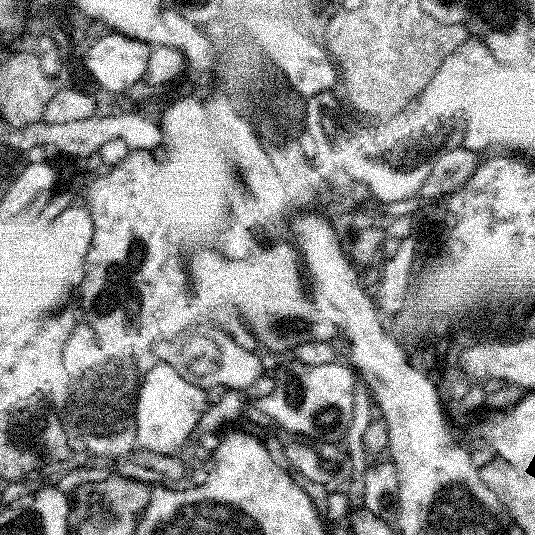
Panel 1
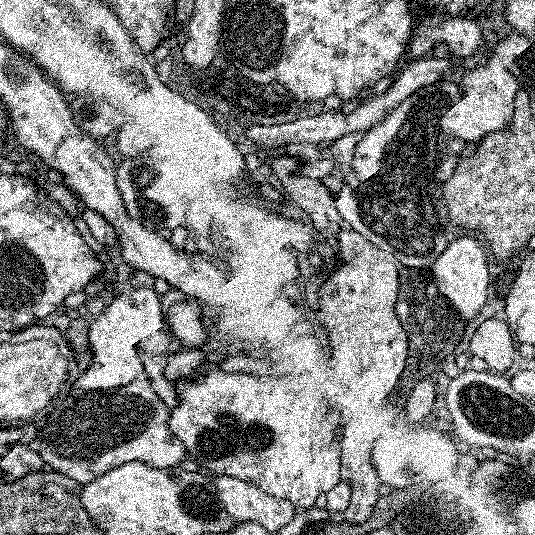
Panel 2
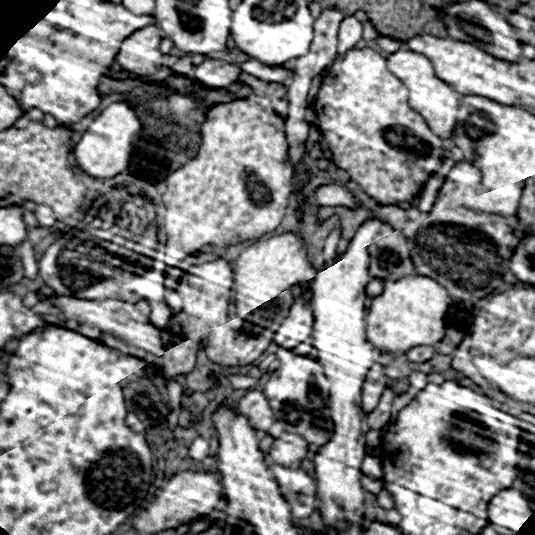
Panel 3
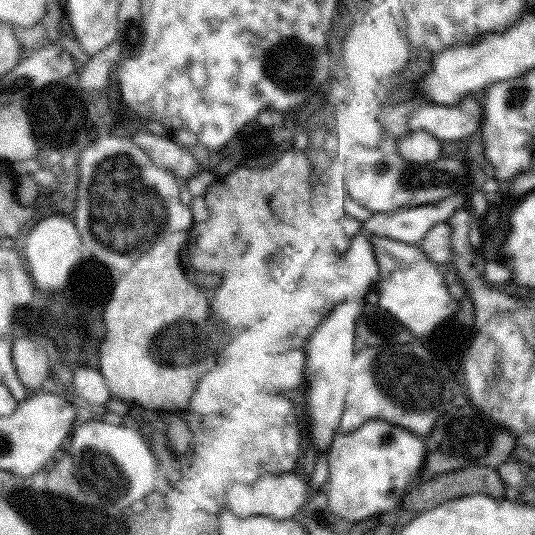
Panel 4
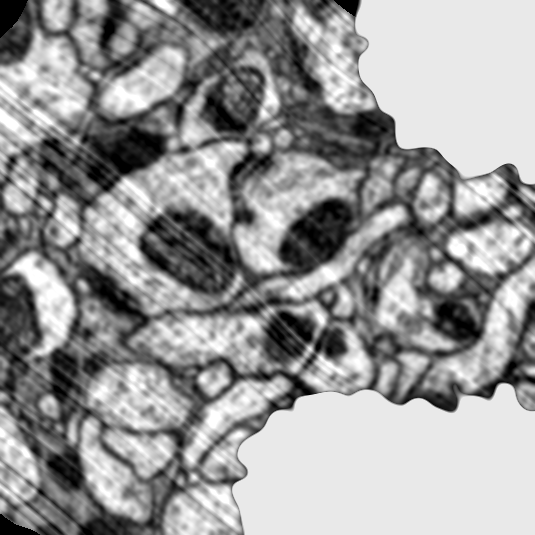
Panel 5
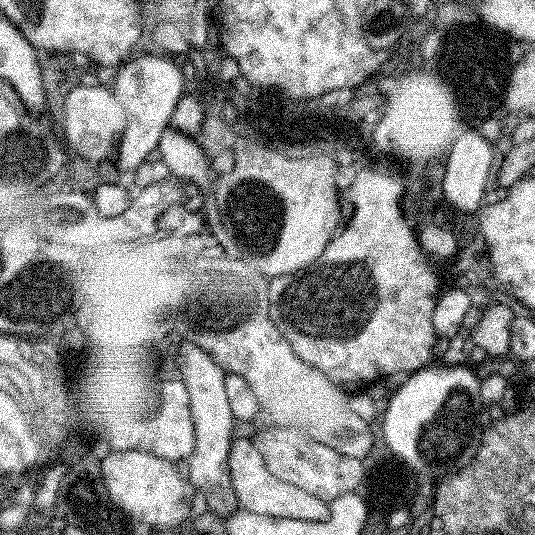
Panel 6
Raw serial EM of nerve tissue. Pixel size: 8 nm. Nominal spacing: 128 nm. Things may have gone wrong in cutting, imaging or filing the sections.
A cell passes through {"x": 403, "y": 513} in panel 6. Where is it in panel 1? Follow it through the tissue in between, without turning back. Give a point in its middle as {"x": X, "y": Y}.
{"x": 115, "y": 151}

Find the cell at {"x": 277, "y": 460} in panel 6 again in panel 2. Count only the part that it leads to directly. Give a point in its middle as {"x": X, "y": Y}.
{"x": 288, "y": 443}

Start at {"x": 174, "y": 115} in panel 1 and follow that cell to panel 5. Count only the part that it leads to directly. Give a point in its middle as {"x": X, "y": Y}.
{"x": 161, "y": 237}

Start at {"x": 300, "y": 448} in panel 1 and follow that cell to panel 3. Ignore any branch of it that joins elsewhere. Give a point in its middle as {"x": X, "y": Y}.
{"x": 374, "y": 386}

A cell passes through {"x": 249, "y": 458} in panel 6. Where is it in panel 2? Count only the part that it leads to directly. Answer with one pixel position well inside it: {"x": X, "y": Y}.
{"x": 243, "y": 502}

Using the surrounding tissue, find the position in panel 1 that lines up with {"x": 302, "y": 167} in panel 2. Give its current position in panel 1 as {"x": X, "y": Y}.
{"x": 374, "y": 244}

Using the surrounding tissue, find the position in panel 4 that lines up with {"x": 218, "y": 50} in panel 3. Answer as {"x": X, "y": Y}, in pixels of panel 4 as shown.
{"x": 86, "y": 412}

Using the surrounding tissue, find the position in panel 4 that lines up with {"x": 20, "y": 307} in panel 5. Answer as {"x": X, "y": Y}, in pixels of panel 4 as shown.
{"x": 105, "y": 460}

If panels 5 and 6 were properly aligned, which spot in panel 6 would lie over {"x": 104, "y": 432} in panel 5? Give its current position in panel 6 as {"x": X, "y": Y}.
{"x": 323, "y": 513}

